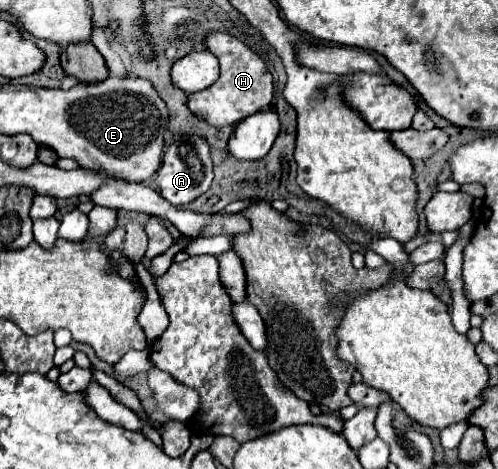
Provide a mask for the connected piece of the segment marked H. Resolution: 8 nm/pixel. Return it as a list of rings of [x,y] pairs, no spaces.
[[[216,31],[206,37],[206,47],[220,61],[220,79],[212,87],[190,95],[188,107],[198,119],[202,119],[214,127],[238,125],[242,119],[246,119],[270,105],[270,101],[274,97],[272,75],[270,75],[266,63],[248,45],[244,45],[230,33]]]

